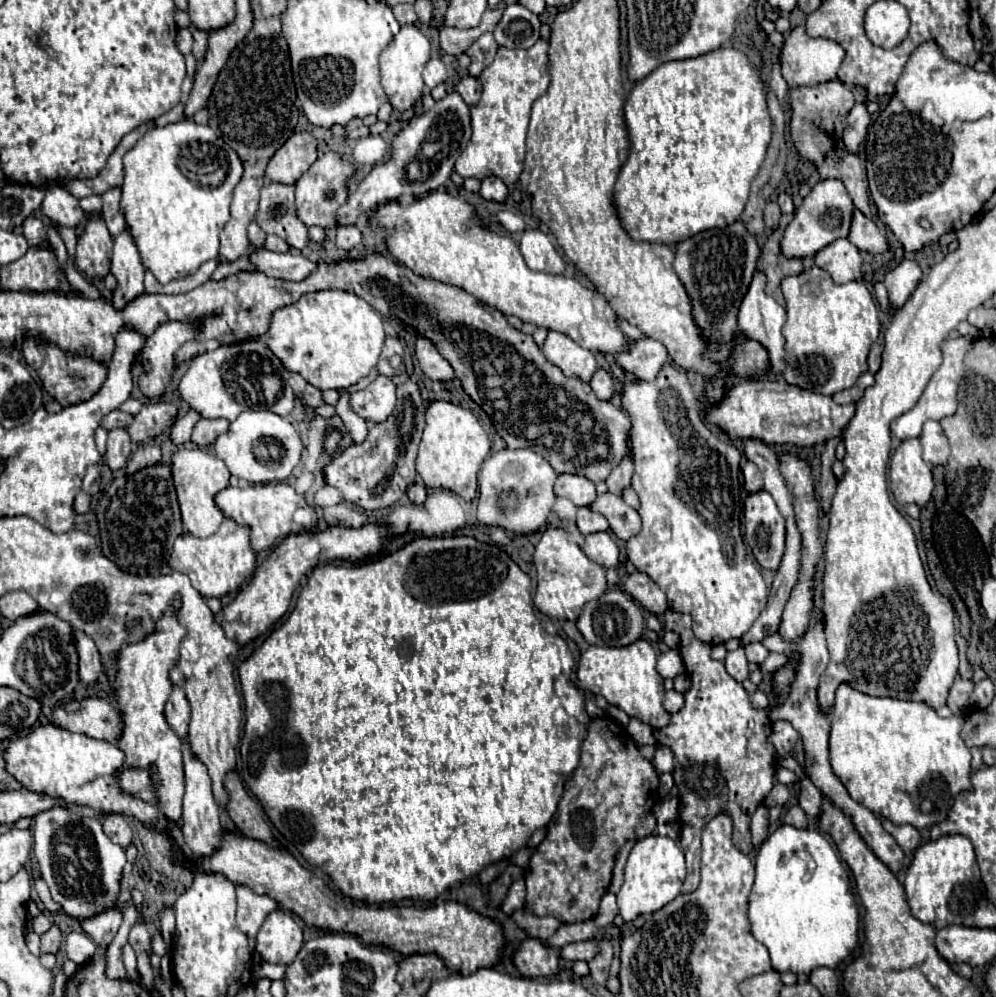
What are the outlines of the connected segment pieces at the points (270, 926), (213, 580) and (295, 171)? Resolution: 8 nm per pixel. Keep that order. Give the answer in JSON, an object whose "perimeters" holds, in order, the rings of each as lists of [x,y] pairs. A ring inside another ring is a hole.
{"perimeters":[[[[276,909],[264,921],[256,937],[256,953],[266,963],[288,965],[298,955],[304,937],[298,923],[288,911]]],[[[224,519],[220,529],[210,537],[194,537],[190,533],[178,535],[168,565],[174,571],[180,571],[190,577],[194,589],[204,597],[224,597],[242,587],[242,583],[252,577],[256,567],[256,555],[250,547],[250,531],[248,527],[238,525],[232,519]]],[[[308,131],[294,133],[270,159],[266,177],[278,183],[296,183],[296,179],[316,161],[318,141]]]]}

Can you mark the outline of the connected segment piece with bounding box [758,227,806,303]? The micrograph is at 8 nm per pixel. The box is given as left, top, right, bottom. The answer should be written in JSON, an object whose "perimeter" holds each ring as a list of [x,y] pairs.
{"perimeter":[[[778,227],[772,231],[772,235],[768,237],[768,241],[762,247],[762,255],[758,261],[758,269],[768,273],[768,291],[772,291],[770,295],[774,295],[778,299],[778,303],[784,303],[782,293],[780,293],[780,279],[786,275],[800,275],[804,271],[804,263],[806,259],[786,259],[782,257],[780,251],[780,239],[782,239],[784,229]]]}

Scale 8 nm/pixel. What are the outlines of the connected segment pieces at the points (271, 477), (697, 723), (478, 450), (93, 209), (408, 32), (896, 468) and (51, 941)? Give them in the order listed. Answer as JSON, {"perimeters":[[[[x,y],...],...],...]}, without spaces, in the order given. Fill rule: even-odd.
{"perimeters":[[[[246,411],[246,413],[240,413],[238,419],[230,423],[230,429],[218,437],[218,441],[214,443],[214,453],[216,453],[216,457],[220,457],[226,463],[228,471],[232,475],[236,475],[240,481],[246,481],[246,483],[284,481],[286,477],[292,475],[292,469],[300,461],[302,441],[300,441],[296,427],[286,417],[280,417],[272,411]],[[264,439],[274,441],[276,445],[282,447],[282,459],[278,463],[270,463],[270,465],[260,463],[260,459],[254,455],[256,443],[264,441]]],[[[666,611],[666,629],[680,635],[680,653],[686,665],[686,673],[692,681],[692,689],[684,695],[686,703],[678,713],[672,713],[670,723],[658,731],[658,743],[668,745],[676,755],[676,769],[674,769],[674,781],[680,789],[680,847],[686,853],[686,867],[688,875],[684,879],[682,893],[690,893],[698,887],[700,881],[700,837],[702,829],[706,827],[706,821],[714,817],[718,811],[730,813],[734,819],[734,845],[742,853],[750,853],[752,841],[750,841],[750,817],[758,809],[760,803],[764,803],[764,797],[770,793],[774,783],[774,747],[766,743],[766,737],[770,733],[770,719],[768,713],[762,709],[754,709],[750,705],[750,697],[744,691],[744,687],[734,681],[722,661],[714,661],[710,657],[710,645],[702,643],[692,633],[692,617],[678,611]]],[[[432,401],[428,405],[424,417],[426,417],[426,427],[424,427],[422,441],[420,441],[416,471],[420,473],[426,487],[434,487],[434,489],[442,487],[442,489],[448,489],[448,491],[460,495],[466,501],[472,501],[476,497],[476,475],[482,467],[482,461],[486,461],[490,455],[494,455],[496,451],[502,451],[502,449],[494,448],[480,418],[472,411],[466,411],[466,407],[462,407],[462,405],[448,403],[448,401]]],[[[92,195],[92,197],[84,197],[80,201],[80,207],[88,213],[88,215],[100,215],[102,211],[102,199],[98,195]]],[[[402,25],[400,33],[394,35],[392,43],[388,43],[380,55],[380,79],[382,79],[380,83],[394,109],[408,111],[422,97],[424,91],[422,71],[428,59],[430,59],[430,41],[420,33],[416,25]]],[[[918,439],[902,441],[890,457],[890,491],[900,505],[926,505],[932,497],[932,469],[922,459]]],[[[52,925],[52,927],[40,937],[40,953],[58,953],[60,941],[62,941],[60,929],[58,929],[56,925]]]]}

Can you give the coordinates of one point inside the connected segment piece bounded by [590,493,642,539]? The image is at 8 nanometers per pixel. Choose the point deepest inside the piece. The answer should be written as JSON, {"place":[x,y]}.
{"place":[624,521]}

